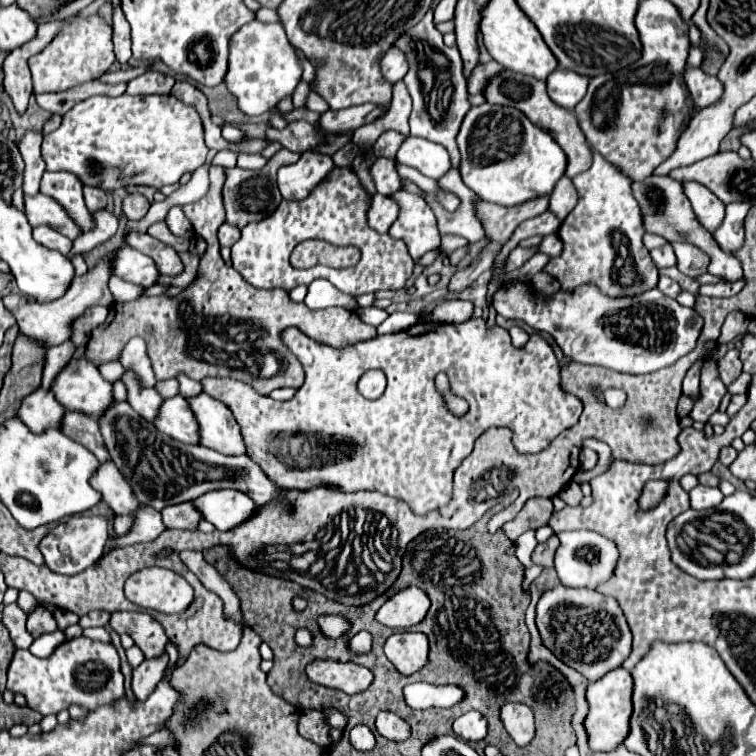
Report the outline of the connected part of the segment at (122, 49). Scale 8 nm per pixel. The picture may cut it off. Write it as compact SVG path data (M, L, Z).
M119 6L113 10L113 44L115 44L117 62L125 64L131 58L131 36L129 36L127 20L123 18Z

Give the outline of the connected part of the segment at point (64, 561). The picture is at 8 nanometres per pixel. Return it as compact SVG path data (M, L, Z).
M71 516L55 526L39 544L39 550L45 558L45 564L63 576L75 576L89 566L93 566L101 556L107 542L107 518L99 516Z

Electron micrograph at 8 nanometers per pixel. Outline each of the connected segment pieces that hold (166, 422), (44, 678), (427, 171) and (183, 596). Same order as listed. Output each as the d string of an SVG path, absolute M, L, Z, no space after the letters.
M181 394L163 400L153 424L159 432L163 432L179 442L197 444L197 440L199 440L197 438L199 426L195 426L195 416L191 414L191 408L187 406L187 400Z
M85 636L65 640L49 658L37 658L29 650L17 650L7 674L7 690L23 694L27 706L37 710L41 716L59 714L71 704L85 710L97 710L109 702L125 696L123 674L119 670L119 654L109 642L95 642Z
M407 136L403 140L401 148L397 150L397 160L401 164L417 168L421 174L433 180L441 178L451 168L449 154L443 150L443 146L415 136Z
M143 568L127 578L125 596L141 608L179 614L191 604L193 588L167 568Z

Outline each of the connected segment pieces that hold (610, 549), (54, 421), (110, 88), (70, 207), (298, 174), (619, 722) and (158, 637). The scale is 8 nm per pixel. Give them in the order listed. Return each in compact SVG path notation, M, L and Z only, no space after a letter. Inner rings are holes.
M575 530L575 532L561 532L559 534L559 548L555 556L555 570L559 574L561 584L579 586L579 588L593 588L611 576L615 568L615 546L589 530ZM597 542L603 544L593 560L579 558L577 552L583 550L583 544Z
M37 388L35 392L27 394L27 398L21 400L21 408L17 416L31 432L41 434L47 428L59 428L63 412L65 408L59 406L59 402L49 390Z
M91 80L91 82L85 82L81 86L75 86L75 88L69 88L67 92L59 92L59 94L35 94L35 100L37 104L43 108L43 110L49 110L51 114L67 114L77 102L83 102L87 100L89 96L95 96L95 94L103 94L103 96L121 96L127 88L127 82L119 82L119 84L105 84L105 82L99 82L99 80Z
M45 172L39 192L59 202L67 216L81 228L81 232L91 232L95 228L93 214L83 202L83 184L79 178L65 172Z
M303 152L295 164L281 166L277 172L277 184L287 200L303 200L307 194L335 168L331 156L317 152Z
M615 668L607 672L603 678L587 684L585 698L589 704L589 712L583 720L587 742L593 752L613 750L623 742L623 736L627 736L629 730L629 716L631 716L631 674L623 668Z
M115 612L111 614L109 624L117 634L129 634L147 660L165 654L165 646L169 642L165 630L147 612Z

